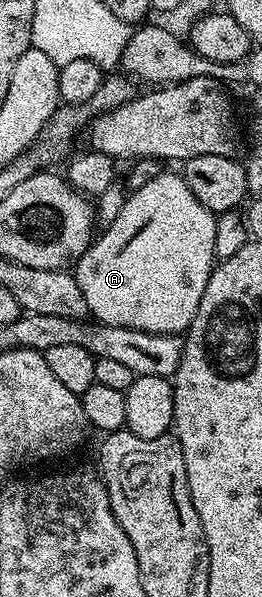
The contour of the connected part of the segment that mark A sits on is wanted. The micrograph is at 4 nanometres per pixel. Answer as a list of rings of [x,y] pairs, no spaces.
[[[163,170],[156,178],[152,178],[152,182],[147,182],[145,186],[140,186],[140,190],[129,193],[124,202],[124,210],[120,210],[120,214],[116,218],[116,222],[112,222],[112,226],[108,226],[102,233],[91,243],[86,249],[83,256],[79,256],[73,265],[72,271],[76,282],[80,286],[80,290],[84,294],[84,302],[88,302],[88,310],[90,316],[97,323],[111,324],[112,326],[124,326],[132,330],[144,330],[152,334],[172,334],[177,336],[185,333],[190,327],[192,318],[196,318],[196,310],[200,306],[200,298],[204,298],[204,286],[208,286],[208,278],[214,270],[216,257],[214,247],[216,246],[216,216],[215,213],[209,212],[202,203],[196,198],[196,194],[192,194],[192,190],[188,190],[185,179],[181,175],[178,176],[170,170]]]

